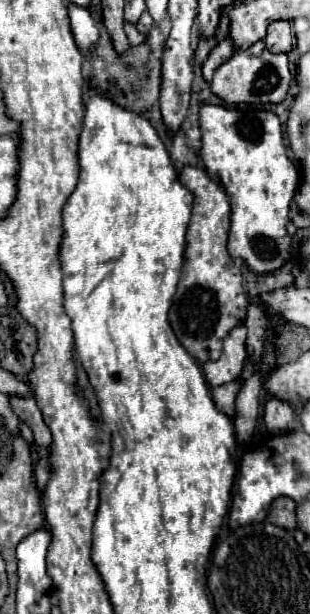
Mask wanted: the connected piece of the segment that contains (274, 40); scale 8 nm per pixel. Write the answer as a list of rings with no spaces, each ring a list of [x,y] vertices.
[[[287,20],[271,22],[263,42],[271,52],[289,52],[293,48],[293,34],[291,34],[289,22]]]

